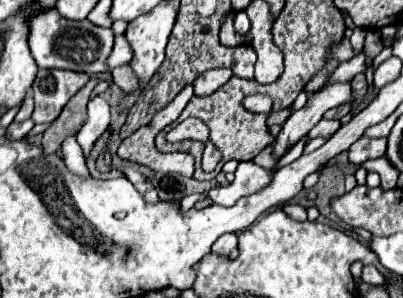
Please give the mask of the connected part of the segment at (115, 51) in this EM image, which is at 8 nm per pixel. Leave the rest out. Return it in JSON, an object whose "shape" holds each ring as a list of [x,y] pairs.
{"shape":[[[116,36],[116,38],[114,38],[112,52],[110,52],[108,60],[106,60],[108,70],[114,70],[114,68],[118,68],[118,66],[122,66],[122,64],[128,64],[130,58],[132,58],[132,52],[130,52],[130,46],[128,46],[126,38],[124,38],[124,36]]]}

